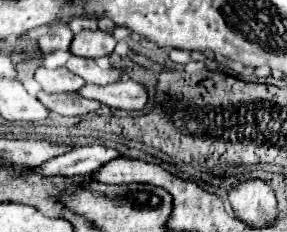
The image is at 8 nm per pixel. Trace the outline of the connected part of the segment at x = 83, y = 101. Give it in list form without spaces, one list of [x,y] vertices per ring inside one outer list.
[[[38,94],[38,100],[52,112],[58,112],[62,116],[84,116],[88,112],[96,112],[100,108],[100,102],[88,100],[82,96],[70,96],[70,94]]]

